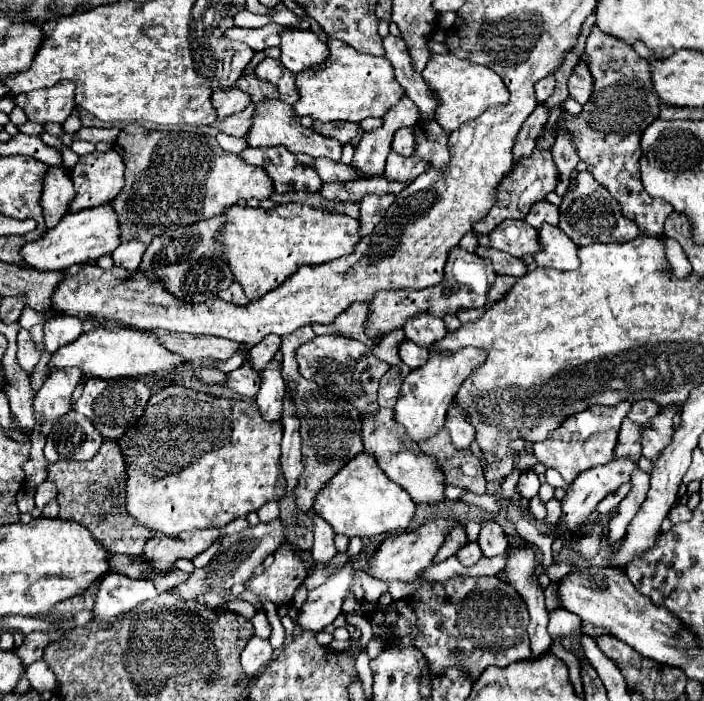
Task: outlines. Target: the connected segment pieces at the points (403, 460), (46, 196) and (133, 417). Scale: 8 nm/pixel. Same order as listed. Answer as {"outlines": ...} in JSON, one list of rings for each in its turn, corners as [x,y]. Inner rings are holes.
{"outlines":[[[[380,409],[376,415],[364,415],[362,417],[362,439],[364,439],[364,451],[374,453],[382,471],[394,483],[406,489],[416,503],[438,505],[446,499],[444,497],[446,481],[444,481],[444,473],[440,471],[440,467],[436,467],[436,459],[432,459],[430,455],[424,455],[418,443],[404,439],[404,431],[400,431],[400,427],[396,427],[396,421],[392,419],[392,409]]],[[[50,167],[44,179],[44,193],[42,193],[42,209],[48,229],[60,223],[60,219],[68,213],[74,195],[76,191],[66,171],[62,167]]],[[[90,377],[82,389],[80,399],[76,401],[74,409],[82,413],[106,439],[120,439],[128,429],[132,429],[140,415],[144,415],[144,407],[152,395],[152,389],[136,377],[124,377],[124,379],[114,379],[114,381],[104,381]]]]}

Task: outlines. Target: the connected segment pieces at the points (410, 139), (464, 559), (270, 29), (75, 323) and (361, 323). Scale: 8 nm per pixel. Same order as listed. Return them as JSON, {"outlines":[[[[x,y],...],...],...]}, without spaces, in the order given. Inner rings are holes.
{"outlines":[[[[400,129],[394,135],[392,141],[392,149],[404,157],[410,157],[414,153],[414,145],[416,145],[416,137],[414,137],[414,129]]],[[[468,543],[466,547],[462,547],[462,549],[456,553],[456,557],[458,557],[458,561],[460,561],[462,565],[470,567],[470,565],[478,563],[478,559],[482,557],[482,551],[480,551],[478,543]]],[[[268,23],[264,27],[258,29],[242,29],[242,27],[232,27],[226,31],[226,39],[232,41],[242,41],[246,45],[250,45],[254,51],[264,51],[268,47],[280,47],[280,33],[284,31],[284,25],[276,25],[276,23]]],[[[54,317],[44,321],[44,355],[50,357],[62,345],[76,341],[82,335],[82,321],[76,317]]],[[[354,303],[344,313],[340,313],[334,319],[334,323],[330,323],[330,325],[314,325],[314,331],[318,335],[336,333],[336,335],[352,337],[356,341],[362,341],[368,347],[374,347],[376,341],[368,339],[368,335],[366,335],[366,321],[368,321],[368,303]]]]}

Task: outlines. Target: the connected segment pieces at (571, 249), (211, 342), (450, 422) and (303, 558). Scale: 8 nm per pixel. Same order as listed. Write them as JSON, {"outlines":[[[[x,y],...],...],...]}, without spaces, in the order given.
{"outlines":[[[[546,223],[538,233],[540,233],[542,251],[534,255],[536,265],[560,271],[572,271],[580,267],[578,247],[572,243],[572,239],[568,239],[568,235],[564,235],[564,231],[560,231],[560,227]]],[[[156,331],[156,335],[164,343],[164,347],[168,347],[170,351],[176,351],[192,361],[196,361],[198,357],[228,361],[234,353],[242,353],[244,359],[250,357],[250,351],[244,345],[232,343],[232,341],[220,339],[220,337],[190,335],[190,333],[166,333],[166,331]]],[[[454,403],[448,409],[448,419],[444,425],[450,431],[452,443],[456,443],[456,447],[468,449],[472,439],[474,439],[474,427],[468,423],[468,415],[464,413],[464,409],[458,409]]],[[[282,543],[274,553],[274,563],[266,567],[262,575],[251,577],[245,589],[256,595],[268,595],[274,603],[282,605],[284,599],[294,595],[306,579],[308,569],[314,565],[310,551],[300,551],[300,547],[292,547],[292,543]]]]}

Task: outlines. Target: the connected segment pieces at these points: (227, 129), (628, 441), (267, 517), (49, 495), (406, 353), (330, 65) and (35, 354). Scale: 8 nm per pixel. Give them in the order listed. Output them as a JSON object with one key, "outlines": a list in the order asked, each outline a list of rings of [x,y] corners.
{"outlines":[[[[250,105],[246,111],[242,113],[236,113],[236,115],[230,115],[228,119],[224,119],[222,123],[216,121],[214,127],[222,133],[228,133],[228,135],[234,135],[234,137],[246,137],[250,127],[252,127],[252,117],[254,117],[254,105]]],[[[624,419],[616,443],[616,457],[618,459],[640,459],[642,457],[642,437],[640,427],[634,425],[630,419]]],[[[269,501],[264,504],[258,511],[259,519],[263,523],[268,523],[275,520],[279,516],[279,504],[278,501]]],[[[44,481],[42,485],[36,487],[36,507],[42,509],[56,497],[56,485],[52,481]]],[[[404,341],[404,343],[400,345],[400,357],[402,357],[402,361],[404,361],[410,369],[416,369],[416,367],[422,367],[422,365],[428,361],[428,349],[418,347],[416,343]]],[[[330,39],[330,57],[326,63],[306,69],[296,75],[300,99],[292,105],[296,115],[312,117],[316,121],[352,121],[360,123],[366,117],[384,117],[402,97],[404,87],[394,77],[392,65],[386,57],[360,53],[350,45]]],[[[20,329],[18,333],[18,353],[16,353],[16,361],[18,365],[26,371],[32,373],[34,365],[40,361],[40,349],[36,349],[36,345],[30,339],[30,333],[26,329]]]]}

